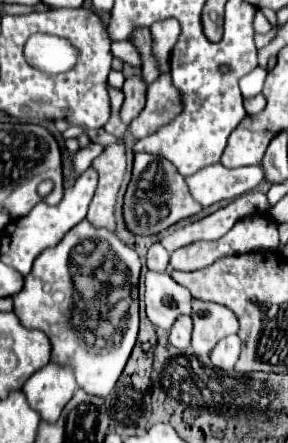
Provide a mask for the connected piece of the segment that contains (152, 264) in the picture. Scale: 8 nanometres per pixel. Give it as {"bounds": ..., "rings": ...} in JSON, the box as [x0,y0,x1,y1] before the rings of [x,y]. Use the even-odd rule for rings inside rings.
{"bounds":[147,243,169,271],"rings":[[[161,243],[151,245],[147,251],[147,267],[151,271],[165,271],[167,265],[169,265],[169,251]]]}

